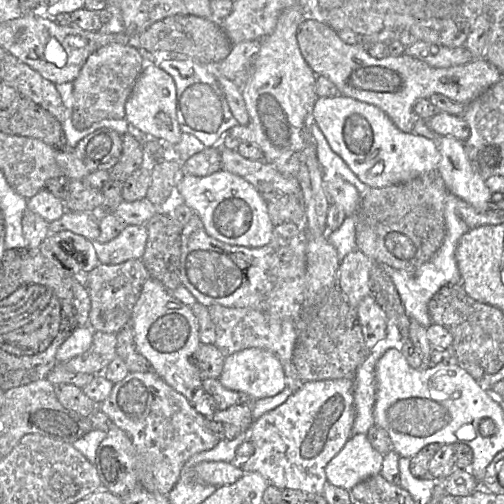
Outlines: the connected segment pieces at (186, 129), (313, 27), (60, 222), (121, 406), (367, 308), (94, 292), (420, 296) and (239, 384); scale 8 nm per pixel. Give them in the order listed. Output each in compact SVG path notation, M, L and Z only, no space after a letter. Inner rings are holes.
M142 52L145 64L157 63L175 82L176 113L182 133L195 136L205 147L213 147L218 144L221 134L239 124L230 111L217 78L209 72L206 65L178 52Z
M307 18L298 26L297 41L303 58L317 76L328 78L339 94L378 107L404 133L413 132L416 101L442 94L456 103L468 105L503 78L499 69L484 57L449 68L432 67L405 53L374 58L358 44L344 43L328 24L314 18Z
M66 211L62 217L49 223L50 233L71 231L91 241L100 234L100 214L98 212Z
M154 370L129 372L124 379L113 385L110 395L101 402L98 409L105 413L115 426L130 436L138 454L138 482L140 487L148 492L167 495L177 483L186 461L197 453L212 449L220 441L207 429L207 418Z
M372 294L362 299L357 312L365 344L371 350L386 336L387 314Z
M130 259L115 265L99 263L85 274L85 286L91 301L89 326L94 331L117 334L130 323L134 305L148 277L149 273L142 259Z
M451 193L446 198L444 217L447 234L438 253L430 261L412 272L389 269L407 315L425 328L432 324L428 313L428 302L433 295L443 286L461 283L461 274L456 260L456 248L460 238L470 229L457 214L458 199L457 196Z
M247 348L227 356L219 380L226 388L247 393L255 399L275 396L286 387L283 364L274 353L260 348Z

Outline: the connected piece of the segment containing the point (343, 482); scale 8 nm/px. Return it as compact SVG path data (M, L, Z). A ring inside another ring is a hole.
M366 434L351 436L340 452L327 464L327 481L350 491L360 482L380 474L383 456L376 451Z

